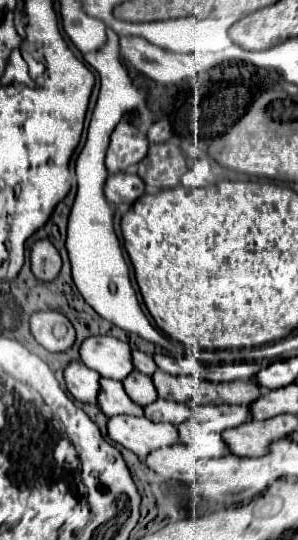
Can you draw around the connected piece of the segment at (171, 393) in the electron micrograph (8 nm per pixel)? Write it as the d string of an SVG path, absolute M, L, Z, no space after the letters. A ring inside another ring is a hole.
M157 370L151 376L151 380L155 384L159 398L165 398L165 400L189 402L197 394L193 388L193 378L189 378L189 376L171 376L163 370Z

